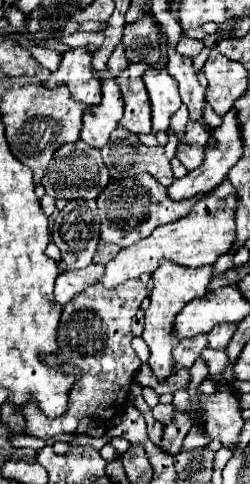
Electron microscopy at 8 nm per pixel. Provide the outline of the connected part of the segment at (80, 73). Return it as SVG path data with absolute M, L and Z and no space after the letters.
M81 47L63 53L63 61L55 73L51 73L49 81L45 83L47 89L57 85L65 85L83 105L99 105L101 103L101 83L95 79L91 69L91 53Z

